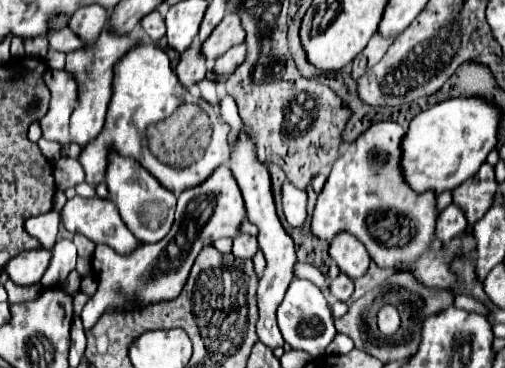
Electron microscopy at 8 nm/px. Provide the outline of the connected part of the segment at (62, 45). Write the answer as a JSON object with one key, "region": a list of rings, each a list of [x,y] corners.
{"region":[[[64,27],[64,29],[56,31],[56,33],[52,33],[48,39],[50,39],[50,47],[52,47],[54,51],[70,53],[70,51],[76,51],[76,49],[82,47],[80,39],[78,39],[68,27]]]}

